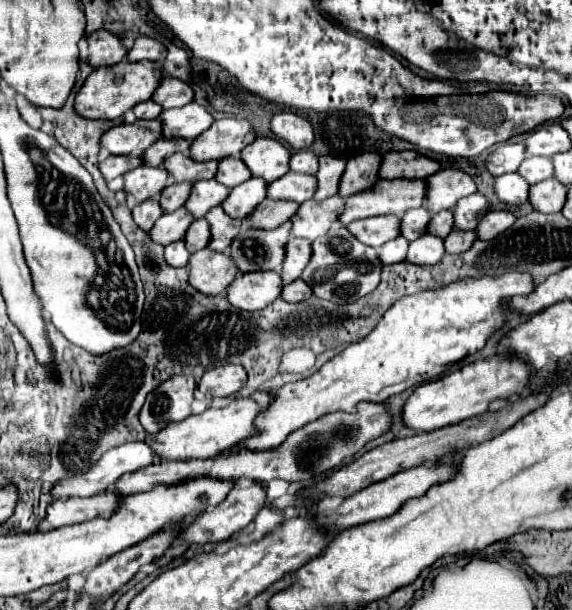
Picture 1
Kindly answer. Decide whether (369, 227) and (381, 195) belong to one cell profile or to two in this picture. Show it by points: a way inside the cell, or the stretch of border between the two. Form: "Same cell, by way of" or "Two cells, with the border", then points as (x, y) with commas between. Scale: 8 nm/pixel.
Two cells, with the border (346, 225), (350, 224), (350, 222), (355, 222), (356, 220), (361, 220), (364, 218), (382, 217), (385, 215), (396, 215), (401, 217)

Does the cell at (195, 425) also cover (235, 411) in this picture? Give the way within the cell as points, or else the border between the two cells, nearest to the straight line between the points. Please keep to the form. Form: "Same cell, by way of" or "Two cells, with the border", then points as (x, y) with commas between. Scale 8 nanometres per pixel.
Same cell, by way of (218, 427)

